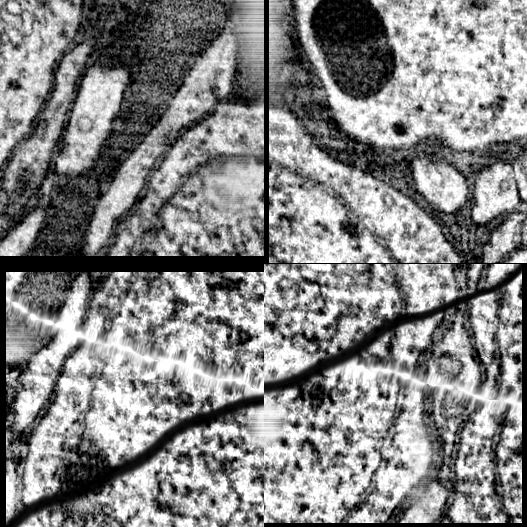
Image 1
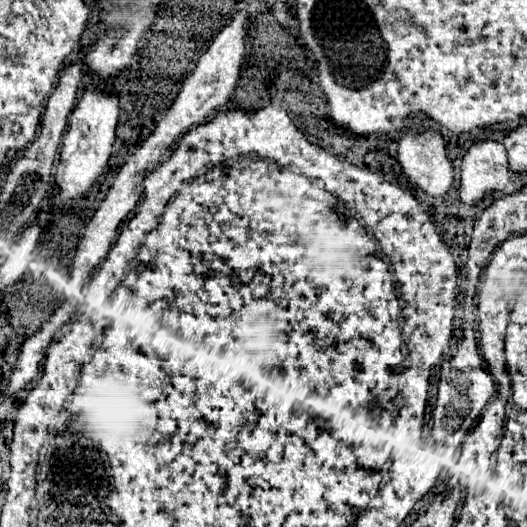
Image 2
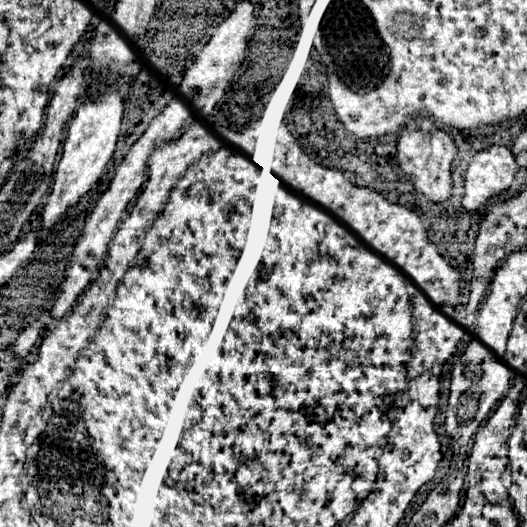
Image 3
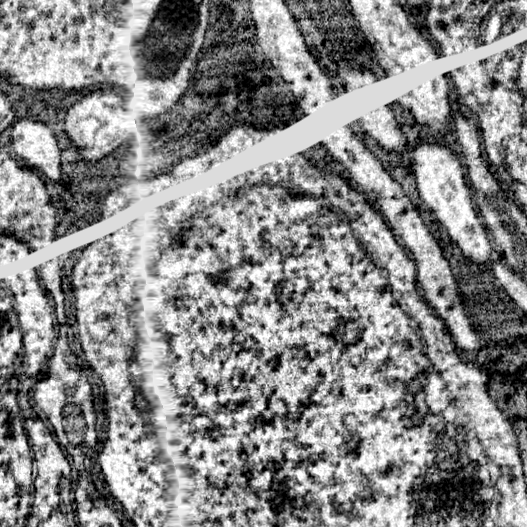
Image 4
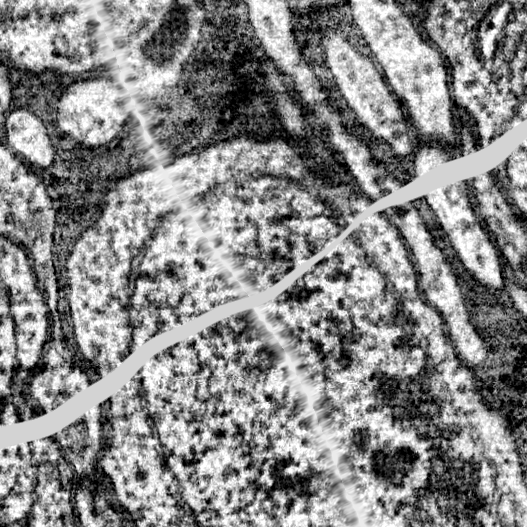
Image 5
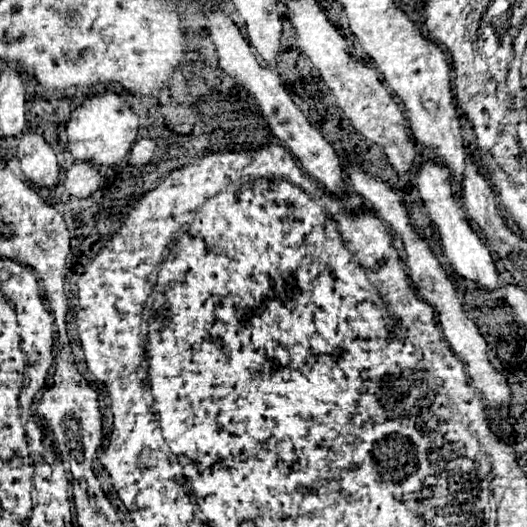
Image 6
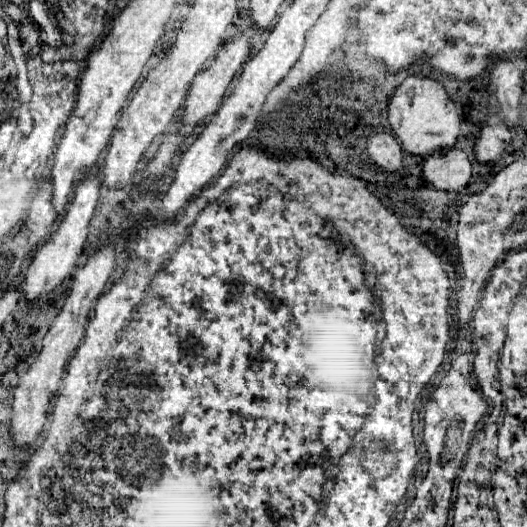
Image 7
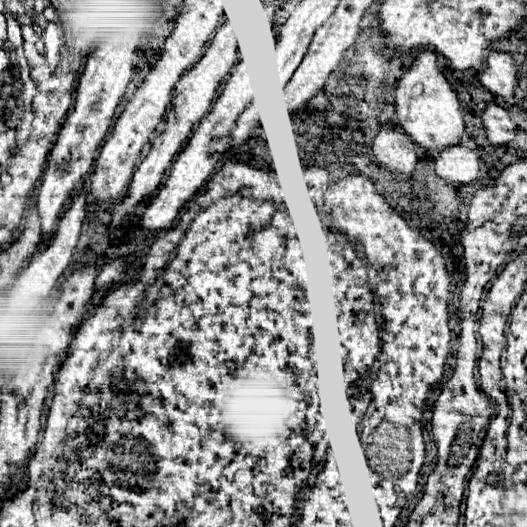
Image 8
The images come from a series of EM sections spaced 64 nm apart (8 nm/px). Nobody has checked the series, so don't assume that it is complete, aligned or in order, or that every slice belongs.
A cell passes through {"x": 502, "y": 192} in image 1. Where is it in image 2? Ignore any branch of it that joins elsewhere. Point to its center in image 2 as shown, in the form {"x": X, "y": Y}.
{"x": 484, "y": 171}

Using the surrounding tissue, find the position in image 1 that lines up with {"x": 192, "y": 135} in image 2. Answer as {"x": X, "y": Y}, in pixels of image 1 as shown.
{"x": 193, "y": 133}

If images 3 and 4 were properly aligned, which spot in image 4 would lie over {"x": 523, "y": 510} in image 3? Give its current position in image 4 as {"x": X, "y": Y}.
{"x": 15, "y": 526}

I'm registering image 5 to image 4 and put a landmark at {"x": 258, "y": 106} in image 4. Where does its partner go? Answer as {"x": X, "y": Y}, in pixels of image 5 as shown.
{"x": 260, "y": 109}

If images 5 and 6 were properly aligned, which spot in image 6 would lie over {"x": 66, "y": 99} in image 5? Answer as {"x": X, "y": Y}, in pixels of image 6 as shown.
{"x": 76, "y": 126}

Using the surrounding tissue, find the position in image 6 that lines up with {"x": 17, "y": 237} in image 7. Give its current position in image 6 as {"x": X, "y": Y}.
{"x": 505, "y": 240}

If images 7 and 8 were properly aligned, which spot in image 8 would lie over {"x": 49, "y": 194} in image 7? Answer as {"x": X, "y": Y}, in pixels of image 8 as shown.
{"x": 42, "y": 196}

